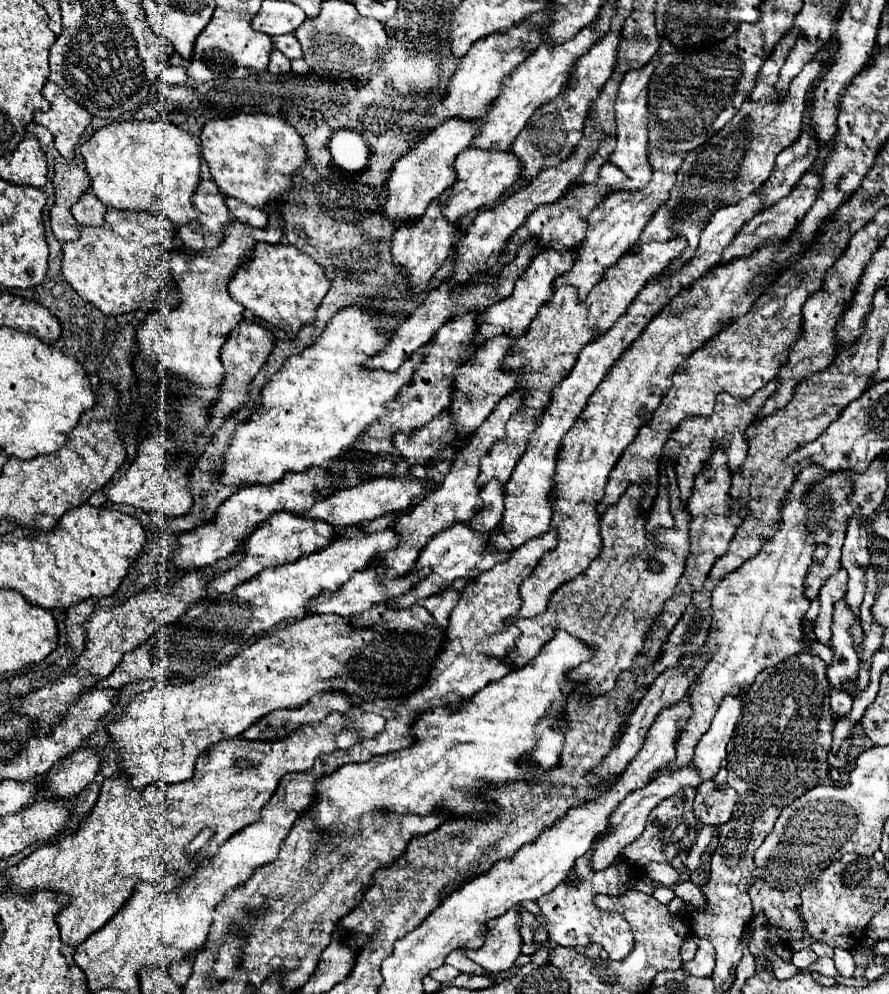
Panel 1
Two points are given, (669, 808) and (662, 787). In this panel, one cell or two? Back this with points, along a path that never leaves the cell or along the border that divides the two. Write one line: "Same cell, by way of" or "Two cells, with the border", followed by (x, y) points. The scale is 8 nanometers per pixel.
Two cells, with the border (629, 845), (642, 834), (650, 813), (654, 810), (654, 807), (658, 806), (658, 803), (673, 795), (678, 795), (683, 788), (691, 787), (696, 790)

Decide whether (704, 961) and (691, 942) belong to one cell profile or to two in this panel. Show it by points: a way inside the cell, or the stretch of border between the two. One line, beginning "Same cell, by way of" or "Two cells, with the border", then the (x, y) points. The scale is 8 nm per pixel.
Two cells, with the border (681, 962), (688, 962), (694, 959), (699, 949), (699, 938)

